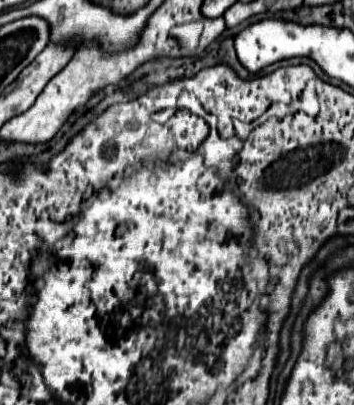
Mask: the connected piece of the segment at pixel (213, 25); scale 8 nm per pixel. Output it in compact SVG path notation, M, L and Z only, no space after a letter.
M217 18L217 20L205 20L205 28L203 28L203 34L201 34L201 44L199 44L199 52L203 52L221 32L225 30L223 26L223 18Z

